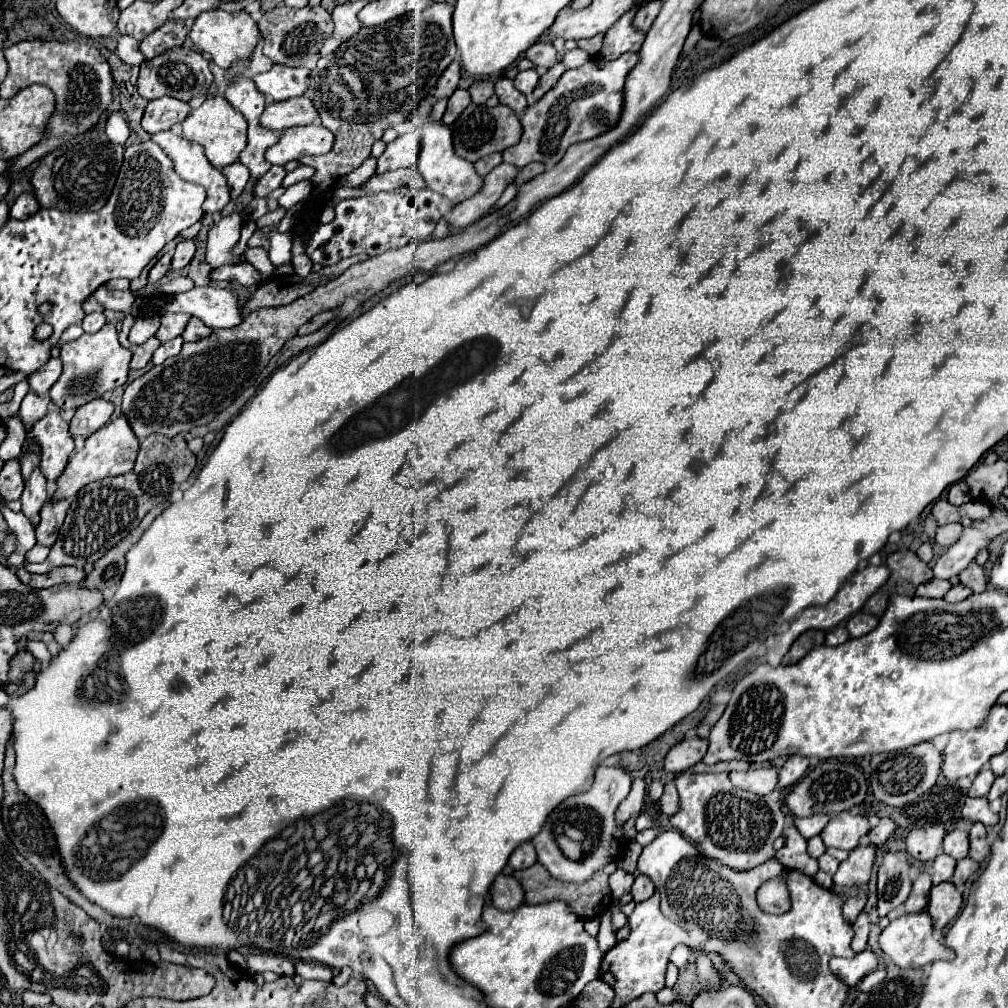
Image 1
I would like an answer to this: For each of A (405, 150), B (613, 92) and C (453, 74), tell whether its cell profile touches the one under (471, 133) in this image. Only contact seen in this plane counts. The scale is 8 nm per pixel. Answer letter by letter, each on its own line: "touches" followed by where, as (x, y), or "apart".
A: apart
B: touches (520, 137)
C: apart

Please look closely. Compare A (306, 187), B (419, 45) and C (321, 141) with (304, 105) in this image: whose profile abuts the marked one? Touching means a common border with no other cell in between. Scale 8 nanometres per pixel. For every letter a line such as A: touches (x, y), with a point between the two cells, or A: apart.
A: apart
B: touches (315, 105)
C: touches (299, 125)

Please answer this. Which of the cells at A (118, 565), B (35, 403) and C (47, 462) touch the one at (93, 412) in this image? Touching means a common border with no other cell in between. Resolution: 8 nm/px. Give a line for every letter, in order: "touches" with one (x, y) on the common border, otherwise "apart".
A: apart
B: apart
C: touches (69, 430)

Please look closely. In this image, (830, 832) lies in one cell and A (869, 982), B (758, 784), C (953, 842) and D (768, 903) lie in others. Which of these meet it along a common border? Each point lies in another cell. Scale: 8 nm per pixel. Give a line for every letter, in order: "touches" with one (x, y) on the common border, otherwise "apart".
A: apart
B: apart
C: apart
D: apart

